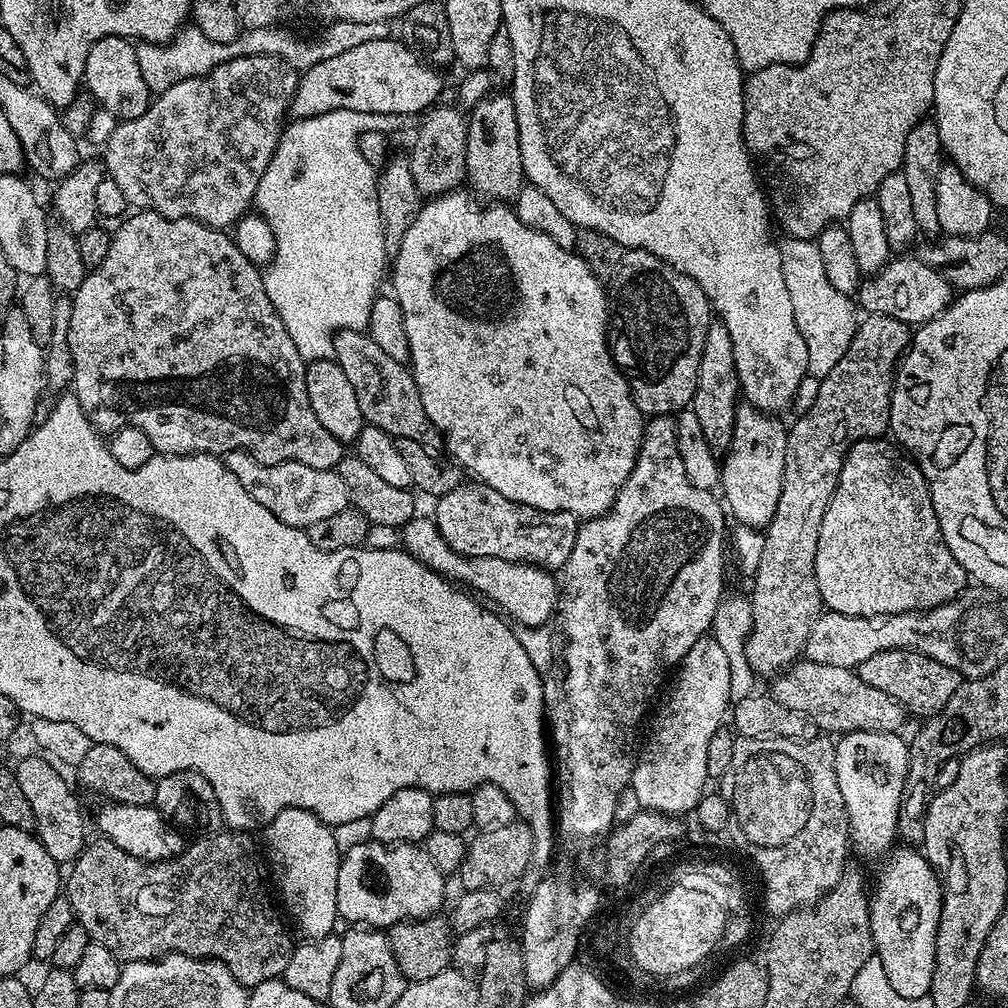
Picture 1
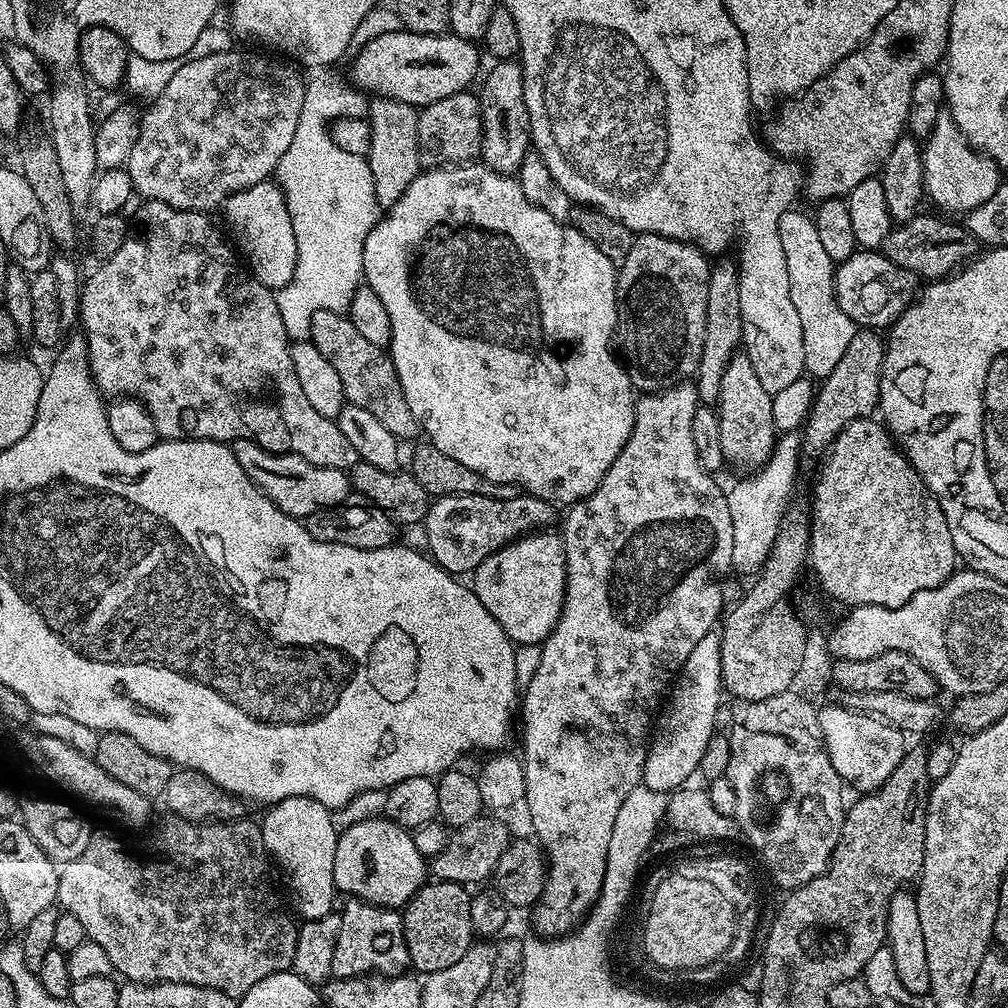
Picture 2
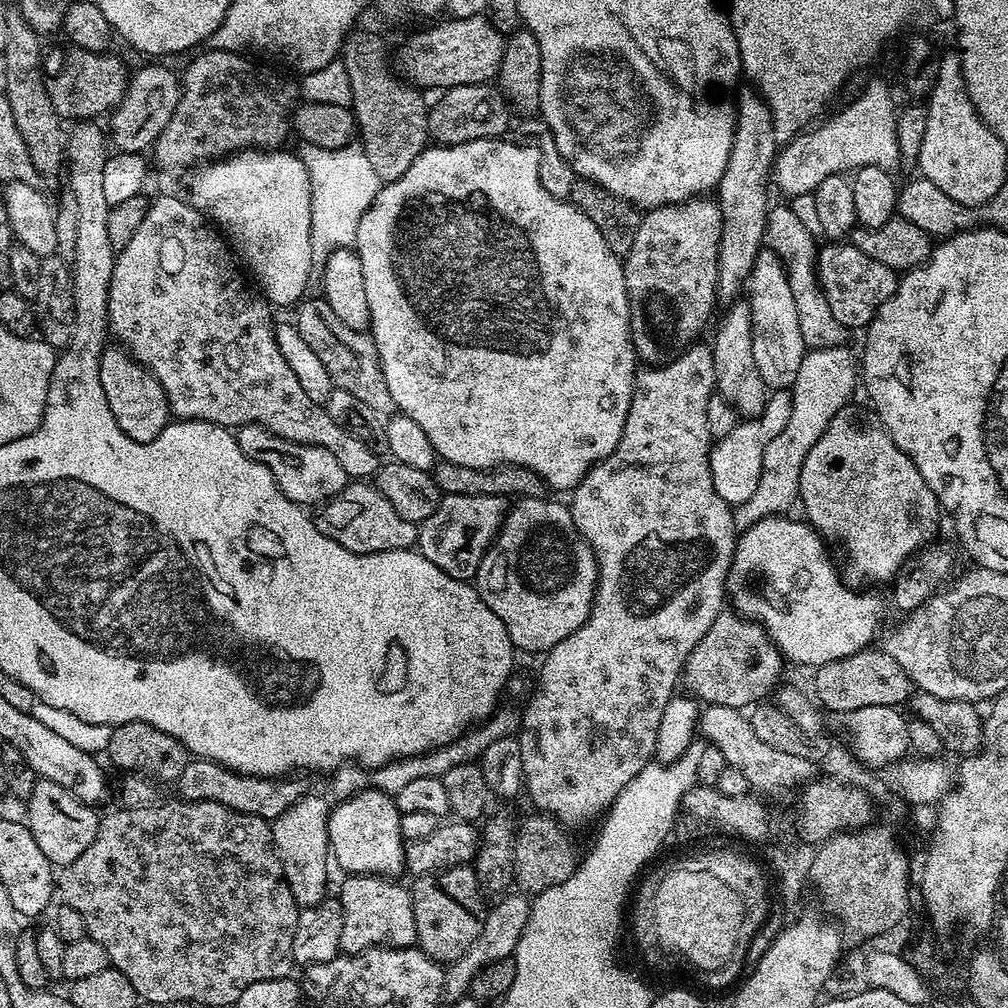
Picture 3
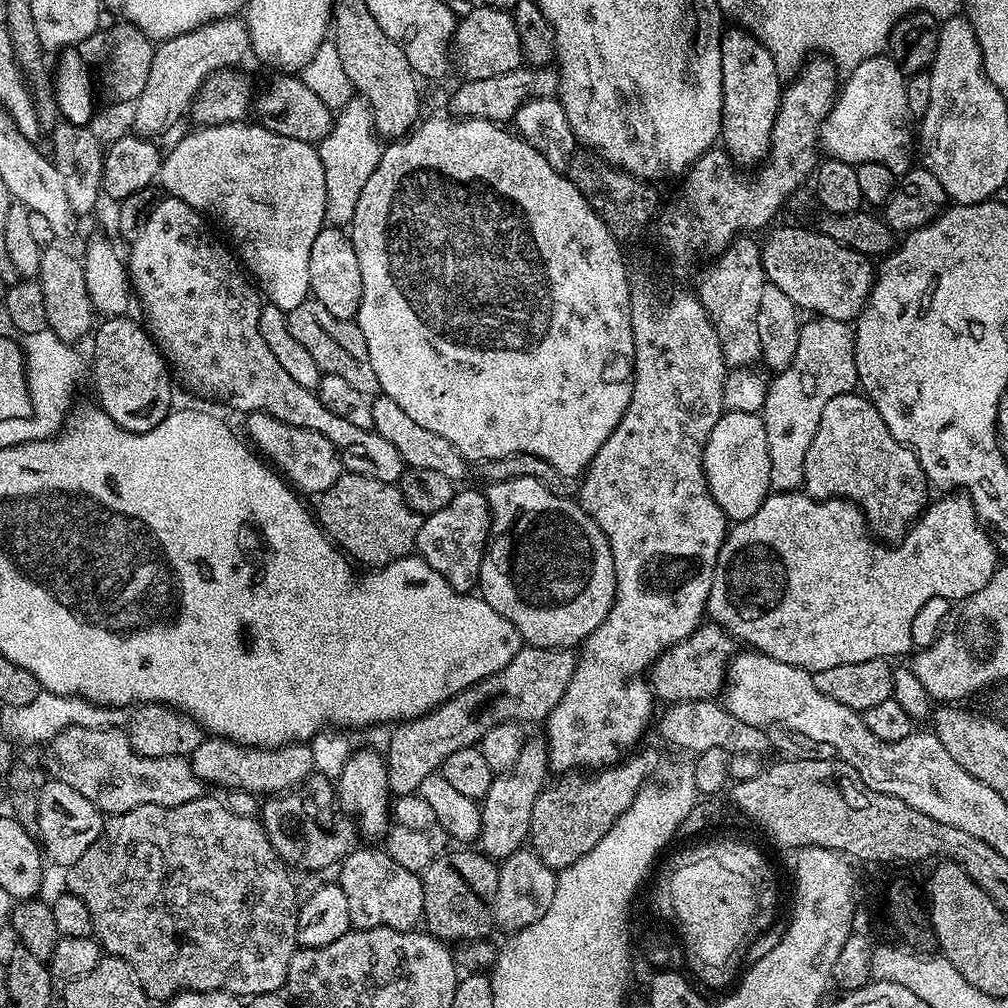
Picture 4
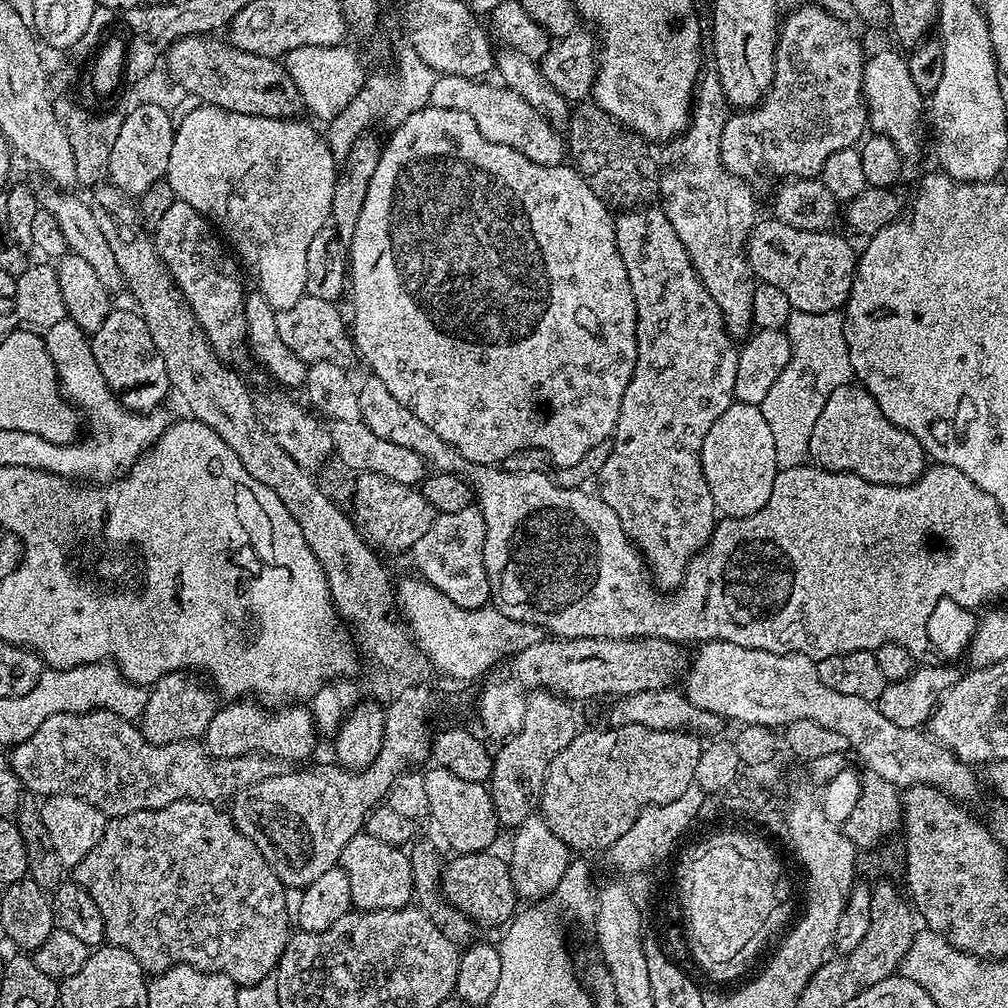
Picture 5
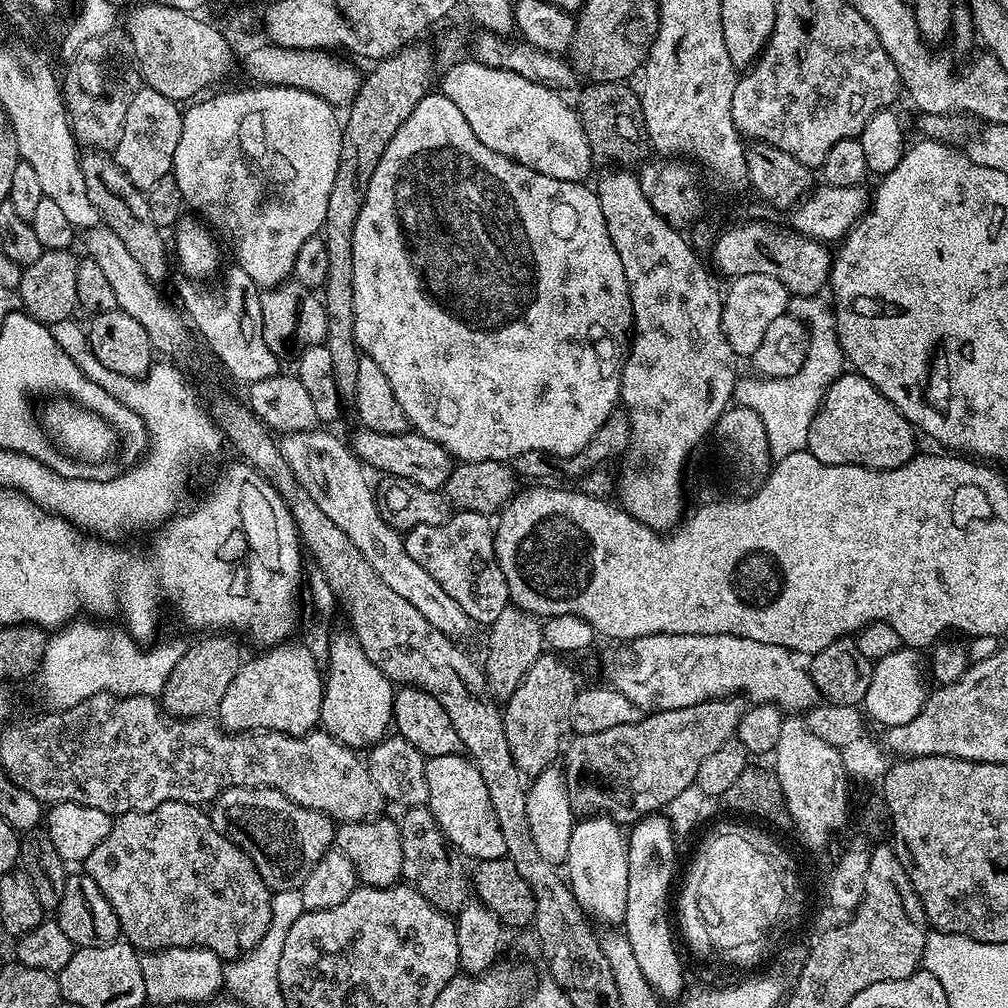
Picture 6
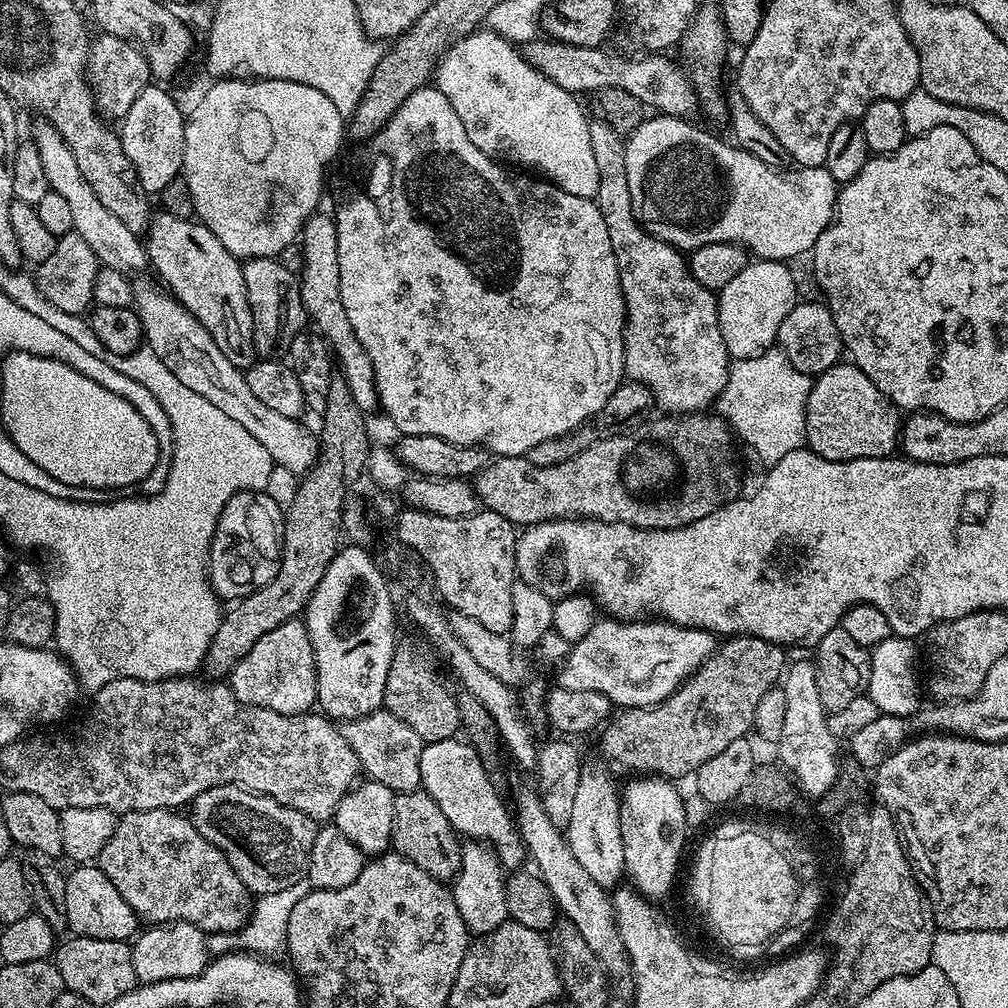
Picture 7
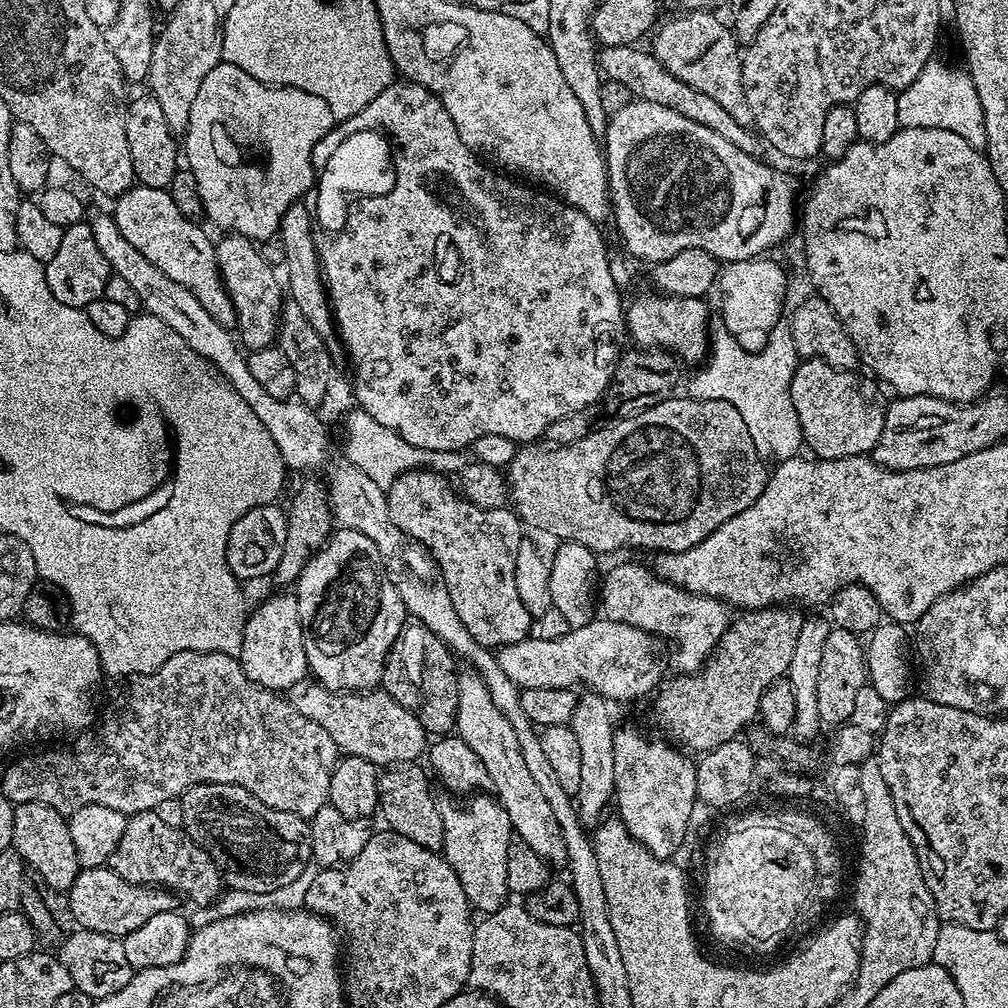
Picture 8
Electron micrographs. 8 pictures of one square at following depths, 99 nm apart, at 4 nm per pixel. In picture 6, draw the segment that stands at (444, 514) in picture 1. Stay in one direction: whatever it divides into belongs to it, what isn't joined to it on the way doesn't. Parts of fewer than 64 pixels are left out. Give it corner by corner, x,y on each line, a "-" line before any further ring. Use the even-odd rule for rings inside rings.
457,511
438,526
414,526
403,533
406,554
466,610
477,624
491,626
510,606
506,578
496,557
496,538
491,519
477,512

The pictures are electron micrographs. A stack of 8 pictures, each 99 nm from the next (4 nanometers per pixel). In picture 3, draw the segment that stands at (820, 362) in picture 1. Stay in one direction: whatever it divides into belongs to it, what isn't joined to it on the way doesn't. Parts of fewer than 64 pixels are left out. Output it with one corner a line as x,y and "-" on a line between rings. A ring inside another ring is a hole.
773,205
768,212
765,228
767,241
773,252
780,257
781,263
788,270
787,280
790,282
790,292
794,297
795,309
798,312
799,330
802,333
807,349
833,348
843,345
847,340
848,330
842,326
826,302
821,289
819,275
815,266
818,262
818,243
802,220
801,216
786,206

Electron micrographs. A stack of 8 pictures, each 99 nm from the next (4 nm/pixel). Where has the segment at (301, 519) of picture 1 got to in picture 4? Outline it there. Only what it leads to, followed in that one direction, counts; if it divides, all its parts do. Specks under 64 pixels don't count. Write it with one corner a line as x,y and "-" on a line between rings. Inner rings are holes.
265,412
247,413
243,420
244,428
248,431
247,439
254,445
255,451
268,461
297,493
309,492
309,497
315,498
330,490
334,482
338,482
342,471
340,453
336,451
330,438
322,438
322,434
309,428
290,426
274,418
274,414

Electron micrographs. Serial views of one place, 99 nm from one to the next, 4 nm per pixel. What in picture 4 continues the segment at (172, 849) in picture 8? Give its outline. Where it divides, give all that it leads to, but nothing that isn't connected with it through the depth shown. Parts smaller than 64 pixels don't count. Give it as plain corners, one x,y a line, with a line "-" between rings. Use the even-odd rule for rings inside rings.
201,794
196,800
182,802
182,806
138,806
134,810
126,810
117,816
108,816
104,821
98,838
66,870
68,876
67,891
72,892
86,904
90,910
92,936
100,944
107,955
122,958
132,967
142,990
147,994
149,1001
167,1002
179,992
223,992
232,996
251,998
279,993
288,983
290,958
296,953
296,927
298,926
298,901
296,898
297,885
291,880
289,869
285,867
274,846
270,846
270,838
259,819
251,820
232,808
227,808
220,800
211,800
208,794

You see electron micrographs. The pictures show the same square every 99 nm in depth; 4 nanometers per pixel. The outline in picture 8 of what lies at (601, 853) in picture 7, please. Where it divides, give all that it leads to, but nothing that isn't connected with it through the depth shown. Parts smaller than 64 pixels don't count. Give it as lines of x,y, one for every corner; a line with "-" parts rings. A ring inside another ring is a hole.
591,690
585,691
576,701
570,726
578,738
578,747
582,757
582,782
574,794
574,803
580,813
580,822
585,829
592,830
605,819
608,806
613,803
614,786
614,734
617,725
612,724
612,712
609,701

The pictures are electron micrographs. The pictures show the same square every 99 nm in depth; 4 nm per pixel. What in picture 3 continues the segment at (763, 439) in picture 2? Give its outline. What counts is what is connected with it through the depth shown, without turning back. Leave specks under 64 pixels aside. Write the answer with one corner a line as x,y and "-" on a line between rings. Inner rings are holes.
744,298
729,303
727,308
728,313
721,318
720,325
716,328
716,337
710,340
716,371
716,392
726,402
730,402
741,417
755,418
762,414
770,392
754,363
752,308

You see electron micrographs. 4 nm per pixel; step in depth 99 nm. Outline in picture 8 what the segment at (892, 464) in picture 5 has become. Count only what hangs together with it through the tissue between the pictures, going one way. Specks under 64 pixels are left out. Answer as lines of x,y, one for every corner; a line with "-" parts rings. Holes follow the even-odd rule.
801,359
796,365
792,379
791,398
794,410
798,414
800,429
804,435
804,444
813,457
822,460
837,460
847,456
868,456
876,449
878,438
882,438
884,409
886,400
880,397
877,381
872,378
863,380
856,372
847,372
830,366
825,360

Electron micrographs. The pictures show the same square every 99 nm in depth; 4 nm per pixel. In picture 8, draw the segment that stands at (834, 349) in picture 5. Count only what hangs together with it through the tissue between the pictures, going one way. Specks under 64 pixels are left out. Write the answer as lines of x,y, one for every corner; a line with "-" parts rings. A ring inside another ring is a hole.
787,323
777,324
766,346
759,352
747,352
739,342
727,334
713,339
710,344
710,355
707,357
704,369
689,382
686,388
687,395
694,400
721,400
730,402
742,419
746,421
746,430
750,430
750,438
754,438
754,446
758,454
765,461
779,462
789,460
801,451
804,444
804,435
798,422
798,414
794,410
794,402
791,398
792,379
796,373
798,357
794,350
794,334

